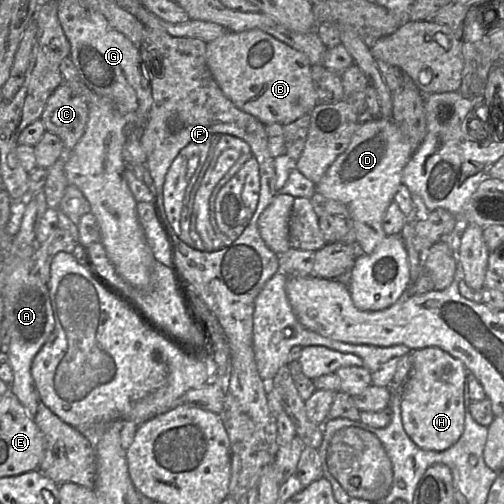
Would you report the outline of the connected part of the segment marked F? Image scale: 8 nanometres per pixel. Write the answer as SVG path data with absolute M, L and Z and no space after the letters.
M145 27L144 36L139 46L141 56L141 75L144 81L148 81L152 92L152 106L148 120L144 125L141 137L147 161L147 167L156 190L155 207L170 240L171 248L174 251L177 268L187 285L214 313L228 339L231 350L232 369L227 382L227 391L222 411L218 414L227 432L230 441L231 470L229 482L229 496L239 500L249 489L257 487L264 469L275 461L277 444L277 424L275 416L271 413L267 401L267 385L257 370L253 350L253 315L255 310L255 299L261 292L269 279L278 271L279 255L271 251L260 236L258 230L258 219L265 208L277 195L276 172L274 157L270 154L268 147L268 136L265 124L254 116L238 109L222 92L213 78L206 62L207 43L203 40L188 37L174 37L165 31Z

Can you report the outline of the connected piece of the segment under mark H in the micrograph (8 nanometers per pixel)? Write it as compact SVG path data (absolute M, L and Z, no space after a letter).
M438 347L411 351L412 372L402 389L401 417L406 434L425 451L451 448L464 431L465 383L469 374L464 364Z

